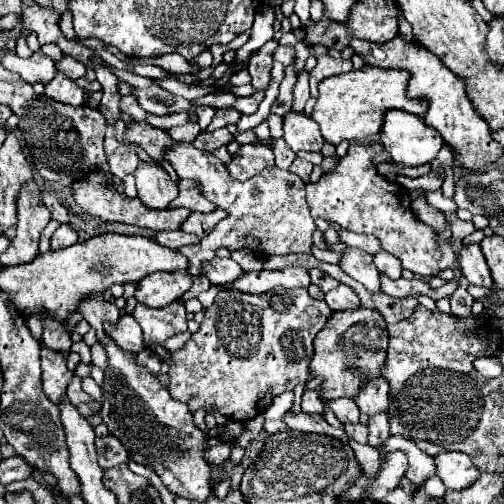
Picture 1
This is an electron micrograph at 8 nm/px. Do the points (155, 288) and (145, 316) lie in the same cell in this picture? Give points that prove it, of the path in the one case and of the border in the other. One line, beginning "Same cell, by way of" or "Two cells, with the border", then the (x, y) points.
Two cells, with the border (136, 302), (142, 303), (144, 304), (144, 306), (161, 308), (166, 307), (167, 305), (170, 305), (171, 303), (177, 301)

